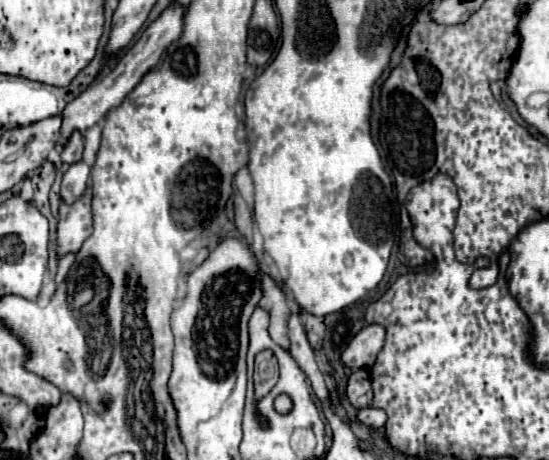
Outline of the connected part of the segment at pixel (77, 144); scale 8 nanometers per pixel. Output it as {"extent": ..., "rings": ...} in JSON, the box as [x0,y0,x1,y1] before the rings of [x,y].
{"extent":[61,132,83,164],"rings":[[[73,132],[69,142],[65,144],[65,150],[61,152],[61,160],[65,164],[75,164],[81,160],[81,156],[83,156],[83,136],[81,132]]]}

